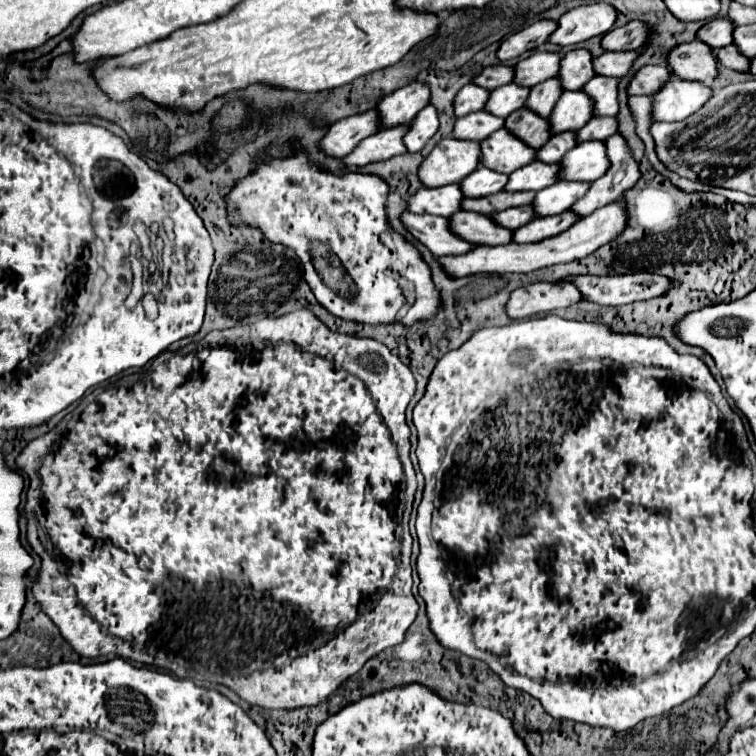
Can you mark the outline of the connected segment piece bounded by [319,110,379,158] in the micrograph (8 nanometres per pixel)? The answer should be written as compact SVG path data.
M369 110L359 116L349 116L335 122L327 134L321 138L319 148L331 158L347 156L363 138L375 134L377 126L377 112Z

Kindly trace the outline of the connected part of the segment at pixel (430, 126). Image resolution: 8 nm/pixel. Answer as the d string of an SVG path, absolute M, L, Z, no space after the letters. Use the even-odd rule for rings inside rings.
M425 106L411 122L407 134L403 136L403 144L407 152L419 152L427 140L437 132L439 120L437 120L437 110L433 106Z

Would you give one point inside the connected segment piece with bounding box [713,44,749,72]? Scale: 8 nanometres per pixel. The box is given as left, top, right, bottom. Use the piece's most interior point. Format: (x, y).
(728, 57)

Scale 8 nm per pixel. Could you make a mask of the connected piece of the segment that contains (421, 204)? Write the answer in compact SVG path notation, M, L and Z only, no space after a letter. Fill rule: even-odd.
M457 184L441 186L441 188L421 188L407 200L407 212L413 214L435 214L449 218L457 210L461 210L461 190Z

